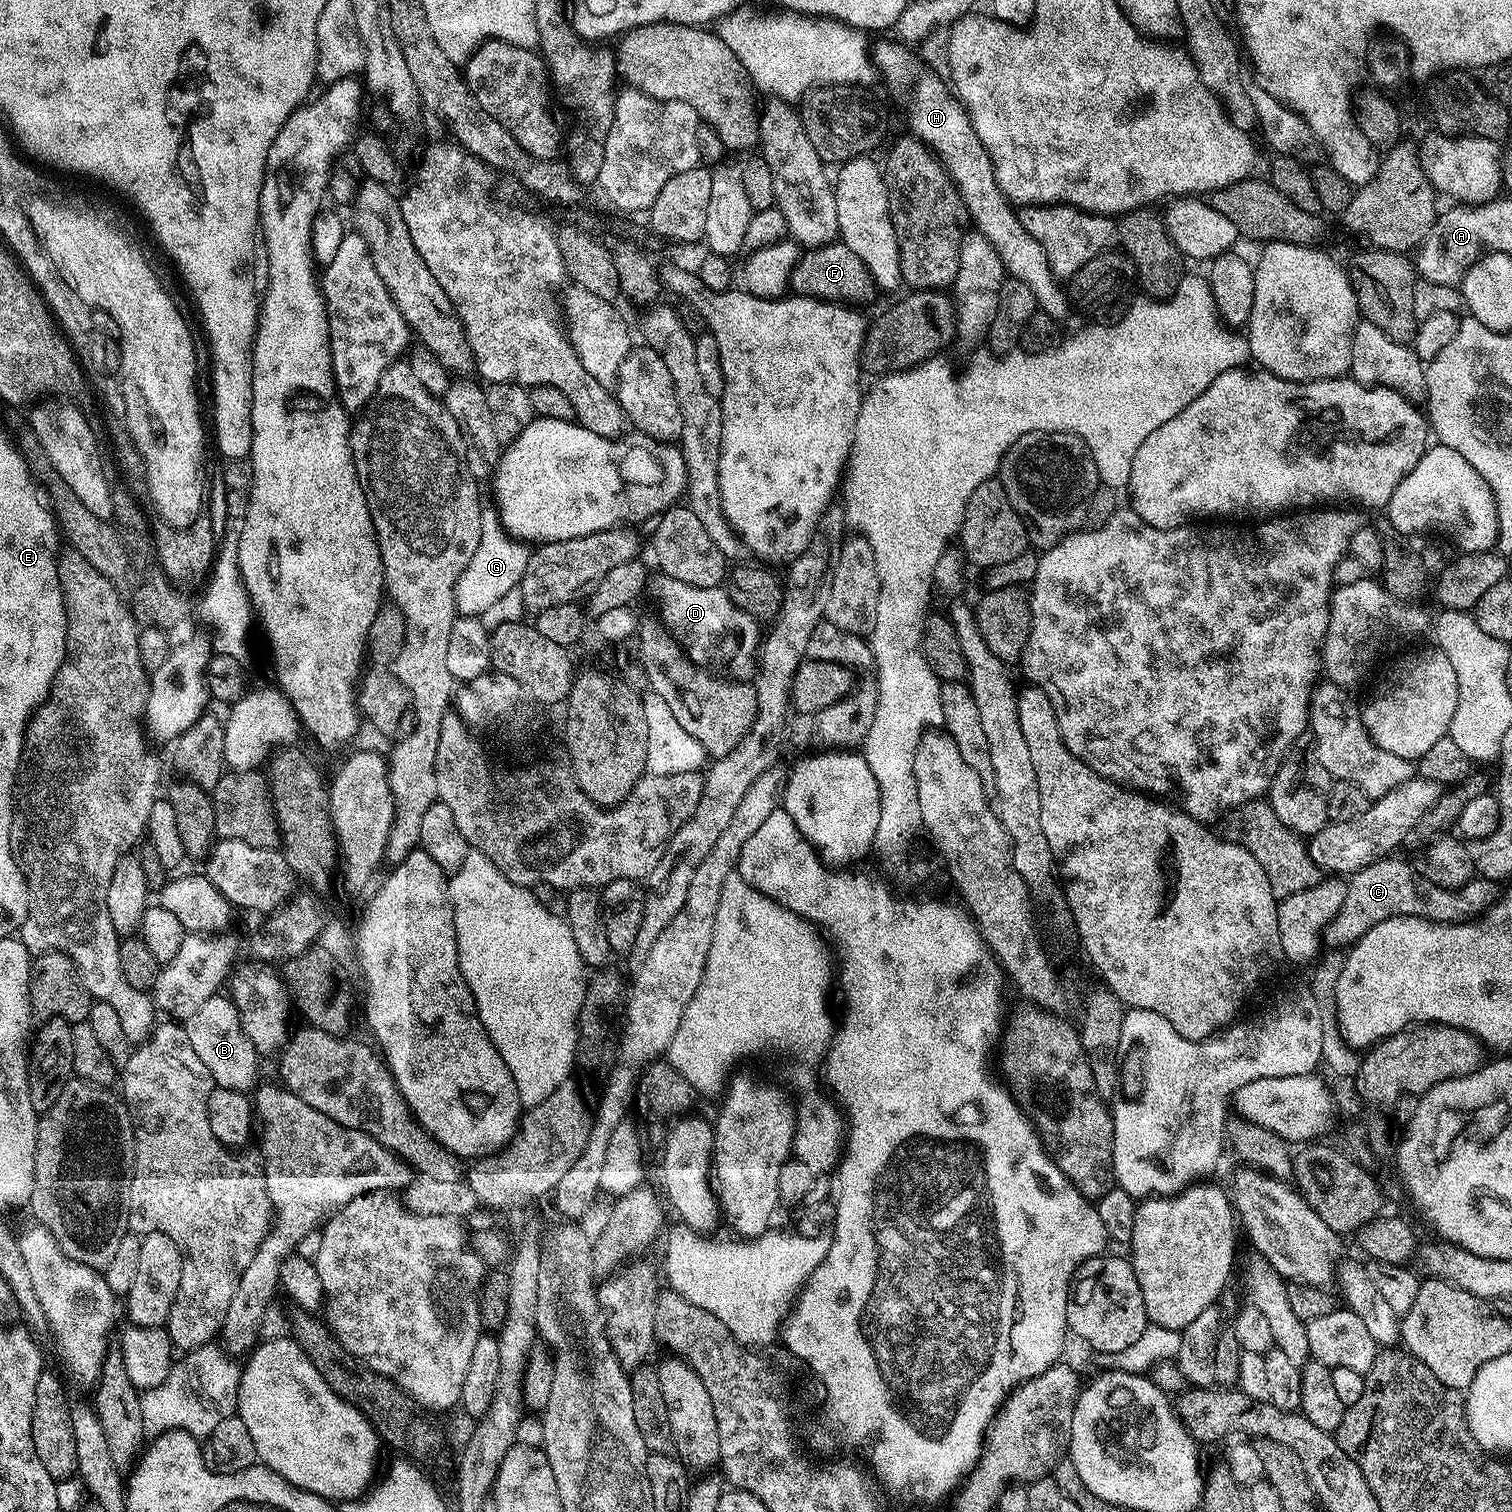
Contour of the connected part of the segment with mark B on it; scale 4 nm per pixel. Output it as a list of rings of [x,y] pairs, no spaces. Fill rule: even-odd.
[[[217,994],[206,998],[206,1002],[202,1002],[202,1006],[198,1006],[198,1010],[194,1010],[194,1014],[190,1014],[188,1019],[183,1021],[183,1025],[186,1038],[190,1038],[190,1046],[194,1046],[194,1054],[198,1054],[206,1070],[210,1070],[215,1087],[243,1093],[257,1087],[258,1053],[250,1038],[244,1033],[236,1005],[227,995]]]

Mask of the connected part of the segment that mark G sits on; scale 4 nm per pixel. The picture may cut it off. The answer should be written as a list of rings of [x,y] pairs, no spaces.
[[[492,506],[481,509],[482,536],[474,558],[459,576],[455,586],[455,602],[461,615],[482,616],[486,610],[494,606],[498,599],[510,590],[519,587],[527,568],[529,551],[523,543],[510,537],[500,522],[499,511]]]

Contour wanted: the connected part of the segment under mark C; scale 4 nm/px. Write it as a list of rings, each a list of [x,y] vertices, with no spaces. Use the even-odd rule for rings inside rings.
[[[1385,858],[1351,873],[1347,881],[1346,902],[1329,925],[1327,943],[1340,948],[1351,946],[1374,930],[1378,922],[1386,922],[1399,916],[1413,916],[1435,924],[1466,924],[1483,917],[1502,899],[1501,885],[1495,880],[1473,878],[1466,886],[1451,890],[1434,886],[1419,871],[1411,872],[1407,864],[1397,858]]]

